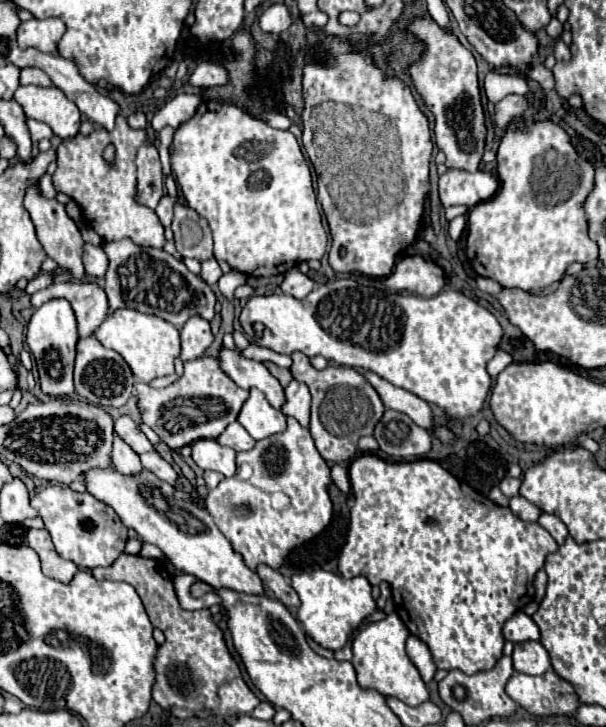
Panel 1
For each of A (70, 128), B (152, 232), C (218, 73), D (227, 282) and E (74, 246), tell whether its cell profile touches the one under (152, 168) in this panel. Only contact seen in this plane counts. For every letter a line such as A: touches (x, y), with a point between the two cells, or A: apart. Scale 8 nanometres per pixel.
A: apart
B: touches (136, 178)
C: apart
D: apart
E: apart

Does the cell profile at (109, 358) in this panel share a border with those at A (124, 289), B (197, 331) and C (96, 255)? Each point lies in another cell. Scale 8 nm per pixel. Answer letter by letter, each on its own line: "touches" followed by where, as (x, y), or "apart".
A: apart
B: apart
C: apart

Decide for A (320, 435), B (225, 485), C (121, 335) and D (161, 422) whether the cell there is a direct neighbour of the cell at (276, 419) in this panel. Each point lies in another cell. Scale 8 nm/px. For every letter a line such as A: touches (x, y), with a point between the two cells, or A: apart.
A: apart
B: touches (275, 433)
C: apart
D: touches (242, 406)

